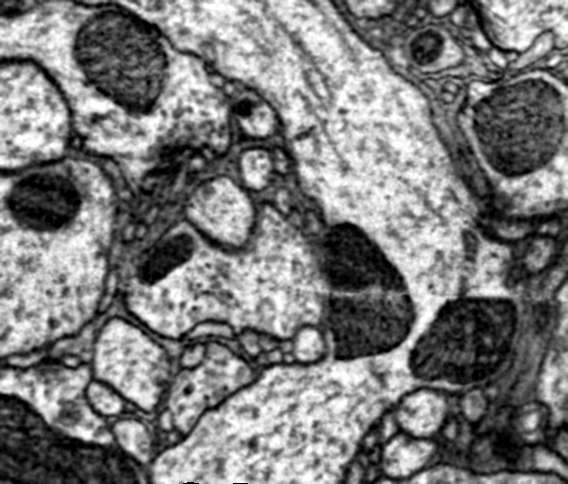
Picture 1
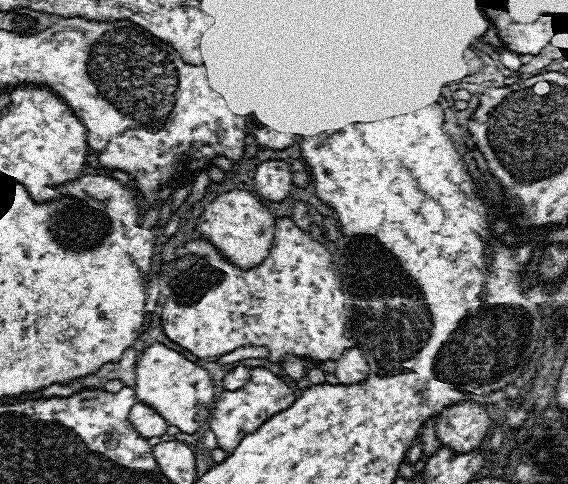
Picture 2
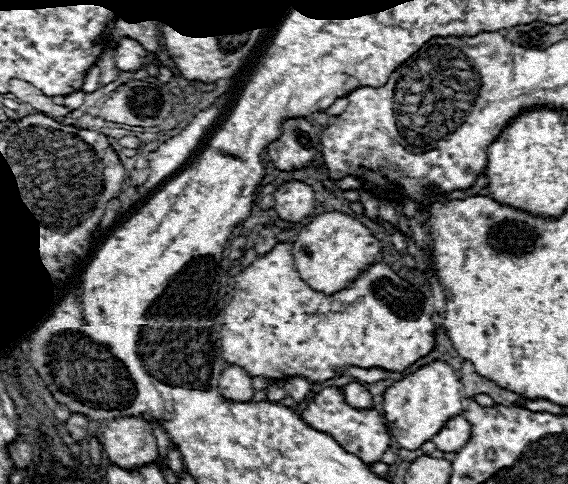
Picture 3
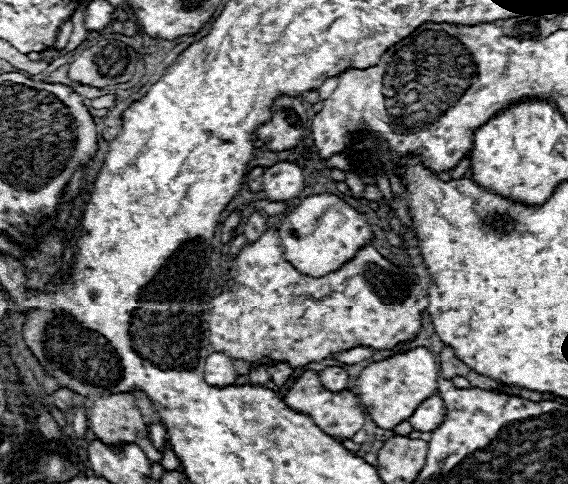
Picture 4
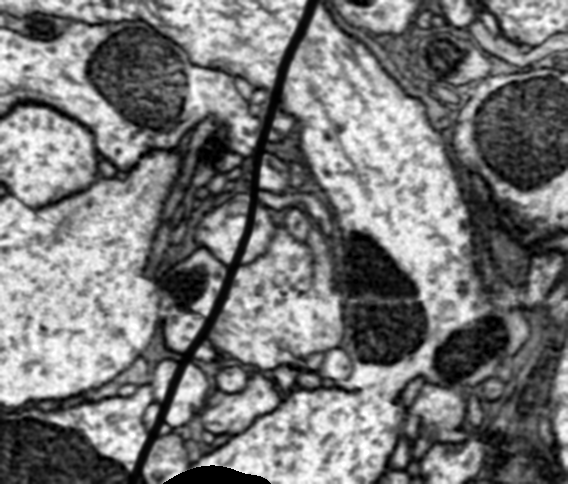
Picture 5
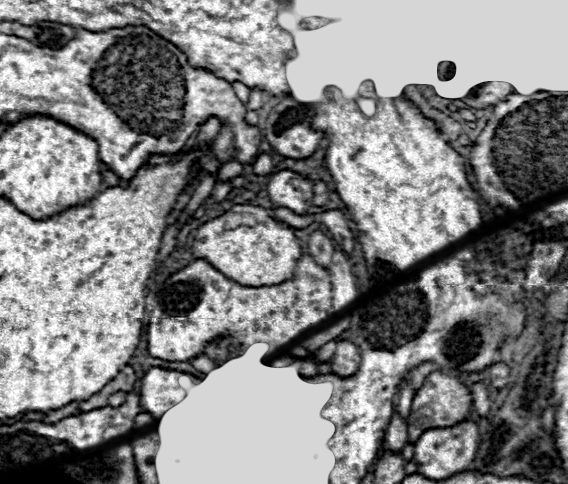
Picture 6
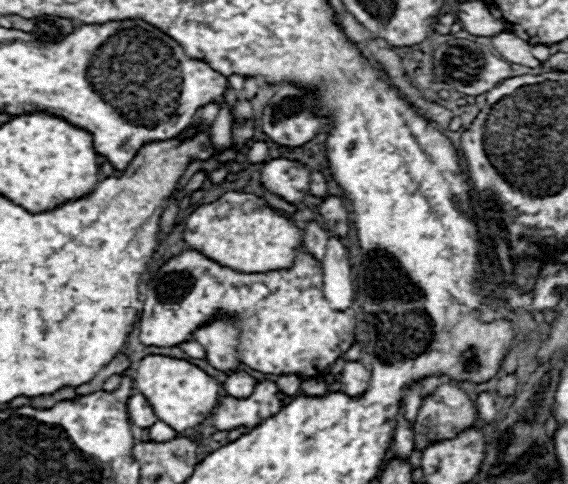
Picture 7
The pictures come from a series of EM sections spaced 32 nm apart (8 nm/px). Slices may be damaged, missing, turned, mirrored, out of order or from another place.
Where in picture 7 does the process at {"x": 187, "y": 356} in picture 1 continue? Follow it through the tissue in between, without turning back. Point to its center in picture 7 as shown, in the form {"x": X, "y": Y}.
{"x": 240, "y": 385}

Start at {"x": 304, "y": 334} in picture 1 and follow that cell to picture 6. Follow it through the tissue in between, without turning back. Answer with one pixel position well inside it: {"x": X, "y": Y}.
{"x": 346, "y": 361}

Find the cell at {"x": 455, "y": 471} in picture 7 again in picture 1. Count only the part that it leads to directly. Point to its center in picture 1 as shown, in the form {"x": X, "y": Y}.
{"x": 404, "y": 456}

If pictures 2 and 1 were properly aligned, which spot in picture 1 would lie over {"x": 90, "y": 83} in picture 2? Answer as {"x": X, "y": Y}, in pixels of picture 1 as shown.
{"x": 75, "y": 66}

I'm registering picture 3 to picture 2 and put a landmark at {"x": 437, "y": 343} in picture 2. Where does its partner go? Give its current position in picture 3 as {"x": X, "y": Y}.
{"x": 131, "y": 366}

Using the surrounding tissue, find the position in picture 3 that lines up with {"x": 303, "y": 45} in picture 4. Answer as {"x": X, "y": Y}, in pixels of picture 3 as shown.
{"x": 308, "y": 62}

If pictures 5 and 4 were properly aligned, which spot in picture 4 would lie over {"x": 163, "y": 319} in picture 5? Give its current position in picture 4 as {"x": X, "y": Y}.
{"x": 423, "y": 311}

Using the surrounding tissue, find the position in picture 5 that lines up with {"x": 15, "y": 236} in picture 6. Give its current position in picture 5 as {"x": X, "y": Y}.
{"x": 24, "y": 234}

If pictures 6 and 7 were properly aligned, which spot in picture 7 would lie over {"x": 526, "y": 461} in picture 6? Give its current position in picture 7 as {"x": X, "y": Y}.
{"x": 530, "y": 470}

